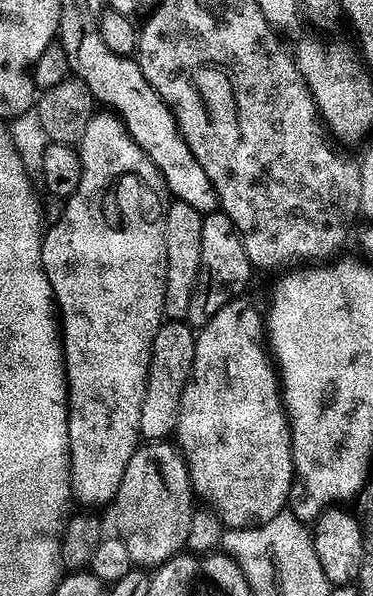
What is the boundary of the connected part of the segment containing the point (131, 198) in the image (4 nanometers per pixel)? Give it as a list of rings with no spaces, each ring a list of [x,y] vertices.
[[[109,111],[96,112],[94,117],[89,119],[89,127],[85,127],[85,135],[81,135],[78,146],[79,158],[81,159],[81,183],[77,183],[77,191],[73,191],[73,195],[66,198],[63,206],[63,214],[59,221],[53,222],[46,226],[43,235],[43,246],[41,247],[41,263],[45,275],[49,279],[49,287],[51,288],[52,298],[57,306],[58,316],[61,318],[61,344],[63,346],[63,370],[67,373],[67,426],[69,427],[69,456],[71,457],[71,491],[76,502],[80,501],[80,506],[95,507],[91,505],[103,505],[114,502],[117,495],[117,487],[121,487],[121,478],[125,475],[125,467],[129,463],[129,459],[133,459],[136,449],[141,444],[139,436],[139,424],[141,423],[141,407],[140,403],[145,399],[145,387],[147,386],[147,376],[149,375],[149,363],[151,362],[151,344],[157,335],[160,325],[165,320],[163,304],[165,303],[165,279],[167,278],[167,256],[165,255],[165,219],[167,218],[167,206],[169,204],[169,194],[167,184],[163,181],[163,176],[157,171],[157,167],[149,159],[149,155],[145,155],[145,151],[141,151],[141,147],[137,147],[137,143],[133,143],[133,139],[127,133],[123,122],[119,120],[113,113]]]

